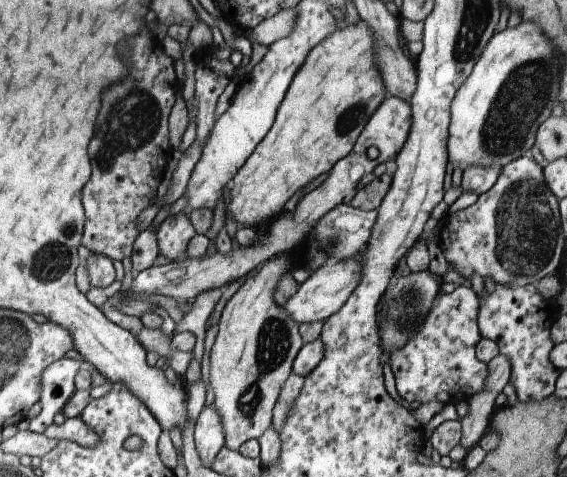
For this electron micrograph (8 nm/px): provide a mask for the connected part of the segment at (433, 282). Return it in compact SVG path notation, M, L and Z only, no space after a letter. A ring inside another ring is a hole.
M406 265L402 269L404 275L400 276L395 282L390 283L383 296L385 303L381 310L385 317L382 321L382 342L385 345L384 358L389 359L392 348L400 349L407 339L412 337L416 330L425 321L425 315L430 311L433 299L439 291L442 279L437 277L434 272L412 272Z

